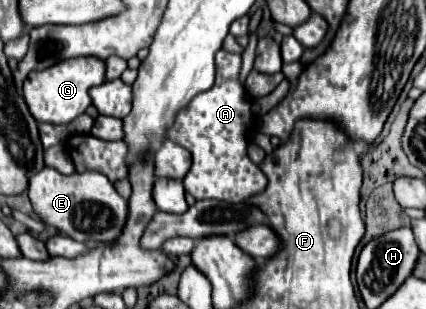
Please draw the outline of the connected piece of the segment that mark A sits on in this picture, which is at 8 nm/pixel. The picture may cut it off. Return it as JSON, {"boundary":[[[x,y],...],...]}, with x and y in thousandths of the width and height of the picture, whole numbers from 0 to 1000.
{"boundary":[[[512,162],[502,278],[469,311],[455,311],[451,330],[418,362],[413,395],[394,421],[394,453],[423,466],[451,498],[451,544],[427,589],[437,621],[460,647],[502,641],[554,660],[624,608],[620,557],[577,498],[577,434],[596,395],[596,369],[577,324],[577,298],[559,265],[563,201],[563,175]]]}

